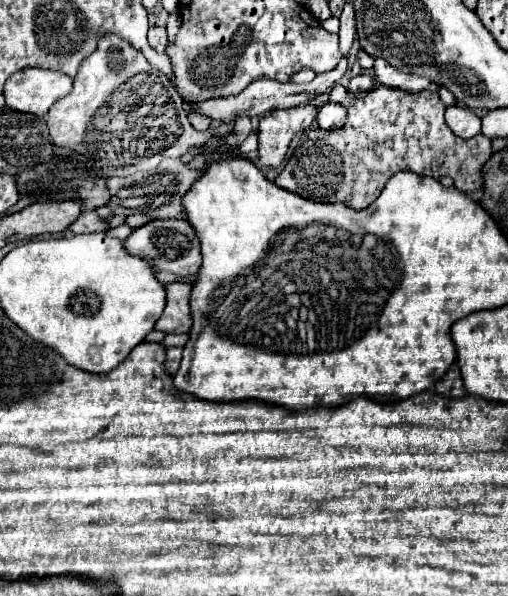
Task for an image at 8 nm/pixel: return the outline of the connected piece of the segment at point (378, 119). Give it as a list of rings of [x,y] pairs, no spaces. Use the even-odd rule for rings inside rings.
[[[336,84],[330,102],[344,104],[348,118],[340,130],[306,130],[292,148],[284,170],[274,180],[314,202],[344,202],[354,210],[370,206],[386,186],[392,174],[410,170],[420,176],[450,176],[460,192],[482,188],[482,166],[490,160],[490,138],[484,134],[470,140],[458,138],[446,124],[446,106],[436,92],[422,90],[410,94],[398,88],[374,86],[368,94],[354,98],[344,86]]]

